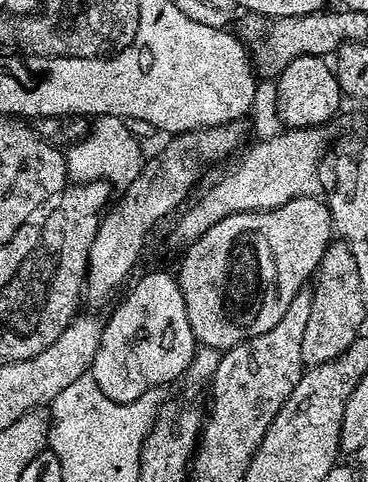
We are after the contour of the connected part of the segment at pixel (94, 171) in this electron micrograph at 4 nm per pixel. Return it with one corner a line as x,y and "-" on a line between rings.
101,115
93,120
86,135
65,150
67,178
71,182
107,182
122,187
131,184
141,174
144,166
142,147
125,123
121,116

